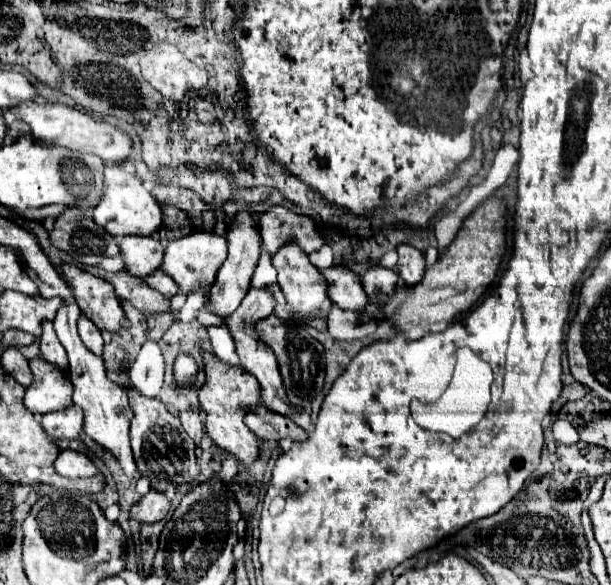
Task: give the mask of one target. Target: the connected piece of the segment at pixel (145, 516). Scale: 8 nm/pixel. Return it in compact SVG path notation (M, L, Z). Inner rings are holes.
M151 490L149 494L145 494L133 508L131 508L131 516L141 522L141 524L155 524L161 522L169 512L169 498L165 494L157 494L155 490Z

